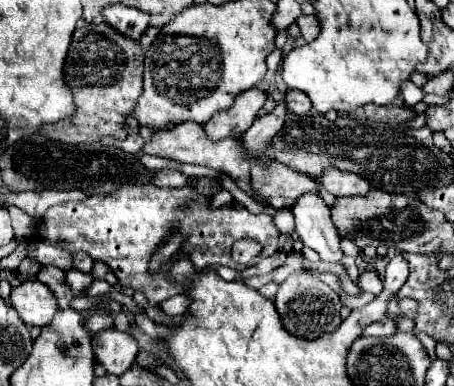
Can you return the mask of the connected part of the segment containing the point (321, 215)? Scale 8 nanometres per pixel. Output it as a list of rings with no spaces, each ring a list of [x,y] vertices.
[[[303,193],[291,207],[295,217],[295,231],[301,235],[303,245],[315,249],[323,261],[337,263],[343,253],[339,247],[341,237],[331,223],[329,207],[317,193]]]

